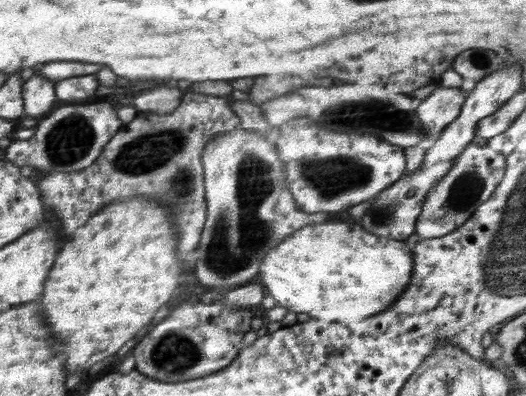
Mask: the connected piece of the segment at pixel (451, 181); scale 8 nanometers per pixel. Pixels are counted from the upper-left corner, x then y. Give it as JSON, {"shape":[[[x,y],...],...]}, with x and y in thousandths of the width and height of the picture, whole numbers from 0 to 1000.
{"shape":[[[928,354],[920,366],[895,359],[861,409],[857,432],[816,477],[808,515],[793,561],[791,598],[821,604],[840,598],[880,563],[886,563],[905,528],[916,518],[947,472],[960,444],[962,394],[932,371]]]}

